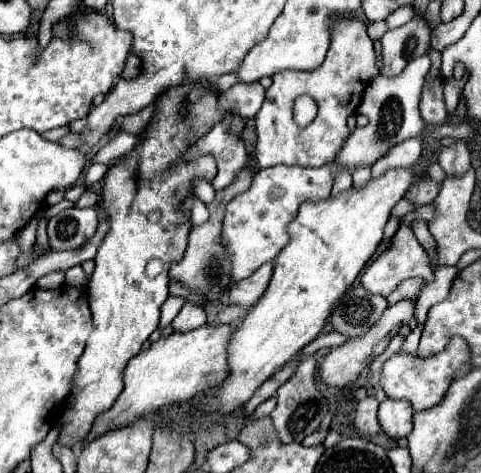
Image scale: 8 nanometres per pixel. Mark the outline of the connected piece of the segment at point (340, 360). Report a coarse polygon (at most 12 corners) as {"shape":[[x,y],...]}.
{"shape":[[413,300],[385,310],[365,336],[323,356],[319,378],[345,388],[409,324]]}

